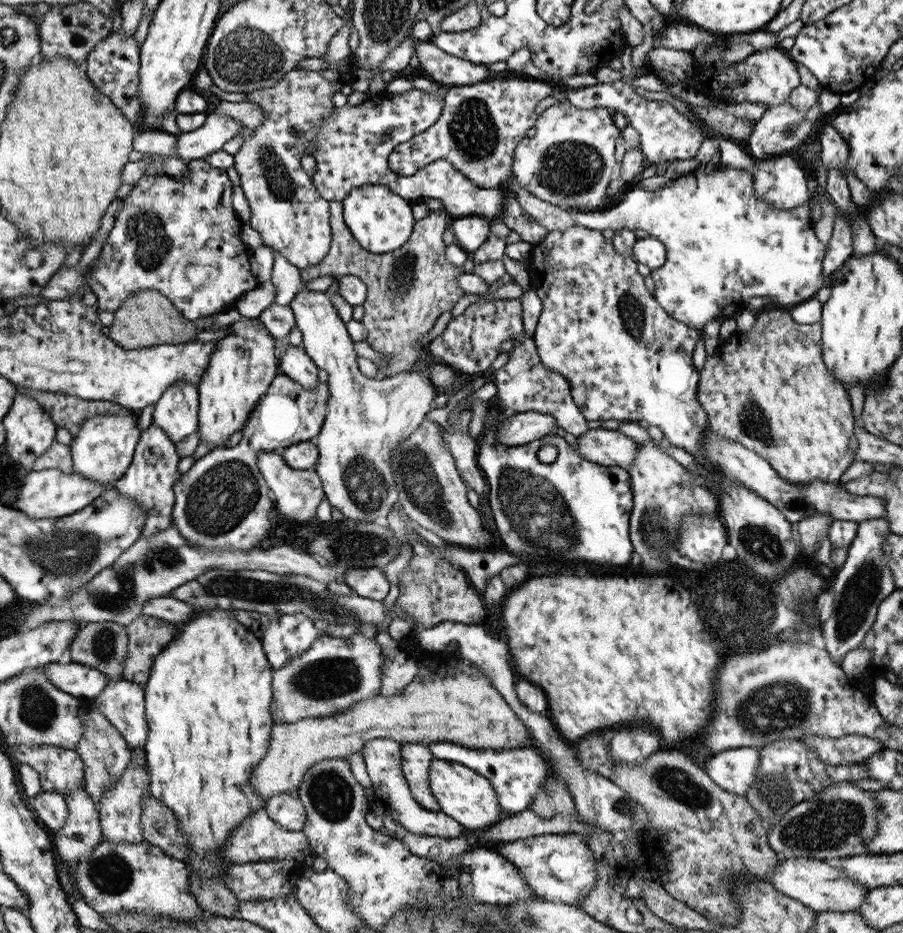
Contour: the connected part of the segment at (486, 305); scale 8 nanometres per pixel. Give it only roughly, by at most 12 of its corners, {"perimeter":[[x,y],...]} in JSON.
{"perimeter":[[521,299],[452,317],[424,346],[460,373],[484,375],[522,332]]}

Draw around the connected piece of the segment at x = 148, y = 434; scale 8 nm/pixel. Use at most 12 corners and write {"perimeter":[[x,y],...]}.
{"perimeter":[[164,429],[142,431],[114,486],[146,509],[140,537],[172,526],[183,476]]}

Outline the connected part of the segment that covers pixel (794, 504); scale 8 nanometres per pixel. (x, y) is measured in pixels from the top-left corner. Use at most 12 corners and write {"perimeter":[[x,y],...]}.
{"perimeter":[[705,436],[705,457],[729,484],[773,504],[795,526],[826,514],[884,518],[886,502],[841,482],[783,480],[736,442]]}

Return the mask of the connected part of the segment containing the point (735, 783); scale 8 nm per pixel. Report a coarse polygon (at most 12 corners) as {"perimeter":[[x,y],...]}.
{"perimeter":[[759,748],[728,749],[703,761],[726,792],[747,796]]}

